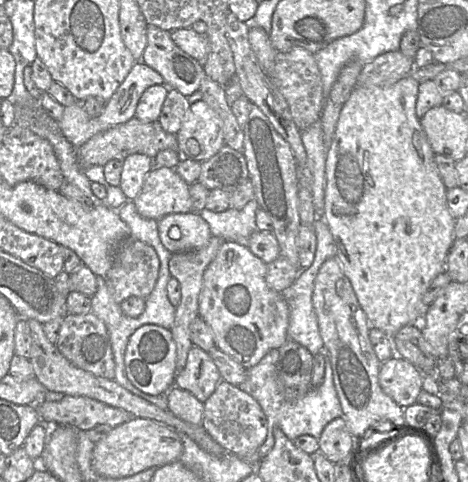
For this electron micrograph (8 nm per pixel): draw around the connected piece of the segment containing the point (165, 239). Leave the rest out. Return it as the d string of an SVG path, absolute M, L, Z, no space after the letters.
M172 213L157 220L163 245L172 253L199 249L212 237L209 224L199 213Z

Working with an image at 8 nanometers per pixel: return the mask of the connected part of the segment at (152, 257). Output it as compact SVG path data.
M127 237L117 246L113 264L104 276L104 280L109 293L118 304L131 296L146 299L155 287L159 268L160 260L152 246L135 238Z

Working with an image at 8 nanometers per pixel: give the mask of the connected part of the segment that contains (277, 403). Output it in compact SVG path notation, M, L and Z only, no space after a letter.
M278 349L270 350L255 366L248 368L247 379L238 387L252 396L261 406L268 422L266 440L258 449L261 459L272 450L274 439L274 427L279 426L290 440L295 440L301 435L311 435L319 439L325 426L332 420L343 416L342 407L338 398L332 373L332 365L329 355L325 357L325 374L322 383L318 387L312 387L307 394L296 402L288 402L279 392L279 379L277 377L276 362L279 357Z

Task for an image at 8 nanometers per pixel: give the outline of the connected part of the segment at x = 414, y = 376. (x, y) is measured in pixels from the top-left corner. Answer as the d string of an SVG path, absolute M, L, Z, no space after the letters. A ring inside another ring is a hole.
M393 355L381 364L378 379L383 392L405 408L417 403L424 374L409 361Z

